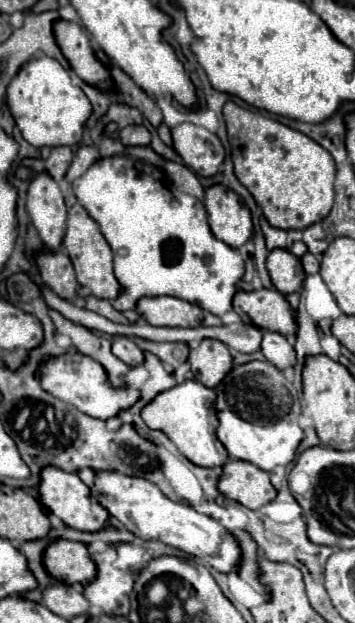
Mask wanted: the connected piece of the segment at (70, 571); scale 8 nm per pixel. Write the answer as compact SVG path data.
M52 543L44 553L48 573L66 585L88 585L96 577L96 565L84 543Z

